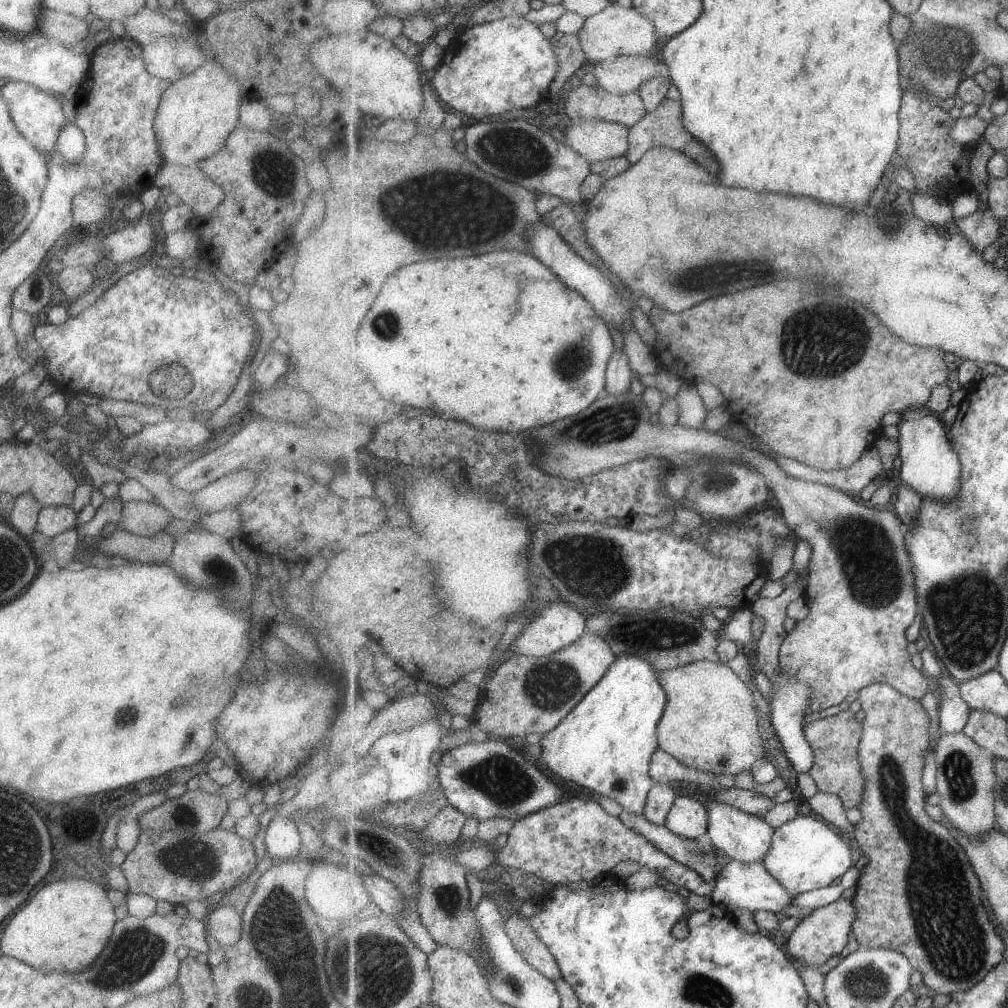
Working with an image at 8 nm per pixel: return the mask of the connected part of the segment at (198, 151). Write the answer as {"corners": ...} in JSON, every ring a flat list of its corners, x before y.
{"corners":[[213,57,204,60,192,73,172,82,164,93,154,122,158,150,163,163,198,167,198,162,224,147,230,132,239,125,244,98,239,82]]}

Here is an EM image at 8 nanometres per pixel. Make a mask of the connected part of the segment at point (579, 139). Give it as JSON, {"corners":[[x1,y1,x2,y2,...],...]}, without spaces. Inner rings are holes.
{"corners":[[582,119,579,122,571,123,565,133,568,143,574,150,580,152,581,156,586,156,590,163,628,156,628,152,631,150,631,129,621,123]]}

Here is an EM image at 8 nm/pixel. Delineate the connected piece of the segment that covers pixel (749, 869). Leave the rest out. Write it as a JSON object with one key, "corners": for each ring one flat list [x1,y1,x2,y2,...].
{"corners":[[732,860,730,866,718,875,713,901,715,905,730,906,732,911,747,909,751,912,770,911,780,914,784,908,791,906,796,895,792,890,784,886,784,882,776,878,770,870,767,870,765,862,748,864,738,860]]}

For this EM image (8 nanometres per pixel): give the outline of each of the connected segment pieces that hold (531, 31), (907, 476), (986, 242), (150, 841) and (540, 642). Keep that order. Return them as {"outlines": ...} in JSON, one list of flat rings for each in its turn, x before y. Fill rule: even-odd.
{"outlines":[[[528,16,504,18,469,28,462,36,455,36,446,50,441,67,431,84,438,99,459,113,482,120,508,117,514,108,522,108,522,113,528,108,545,108,547,99,555,91,563,90,558,84,560,58,552,39,540,30,539,23,529,20]],[[914,408,903,416,904,420,899,425,902,482,912,486,922,497,940,500,956,498,963,482,963,463,960,462,959,451,952,444,948,426,942,422,939,415,933,414,927,408]],[[991,208,985,212,974,212,968,218,955,221,960,232,974,244,978,254,983,254,990,244,994,244,1000,238,1004,226]],[[221,827,202,834,142,830,138,844,127,854,121,868,129,893,143,893,157,902,186,906,190,900,204,901,216,892,240,886,254,872,258,862,253,842]],[[558,600,546,608,543,608,538,617,526,626,522,634,512,643,509,647,503,659,508,661,516,656,534,656,534,657,546,657,564,650,580,641,580,638,584,637,584,634,588,632,588,620,586,616,574,608,570,602]]]}

